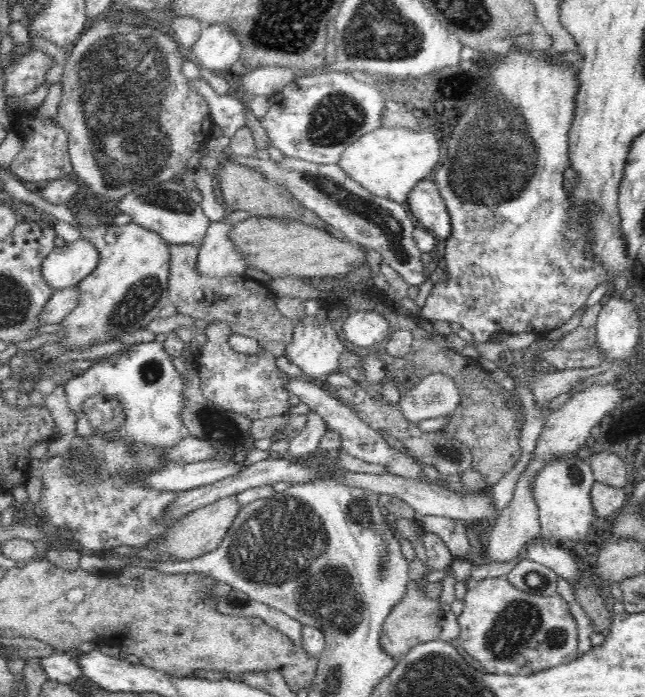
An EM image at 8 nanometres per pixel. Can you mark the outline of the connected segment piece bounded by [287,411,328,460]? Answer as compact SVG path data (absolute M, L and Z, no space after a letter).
M314 411L307 414L307 424L302 432L290 440L287 456L293 460L300 460L317 453L317 446L328 430L326 421Z

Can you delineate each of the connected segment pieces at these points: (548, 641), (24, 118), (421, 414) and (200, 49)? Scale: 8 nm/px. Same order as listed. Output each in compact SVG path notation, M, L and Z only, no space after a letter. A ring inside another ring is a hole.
M464 558L455 559L450 564L456 582L466 582L467 594L463 598L463 611L458 615L460 625L458 644L468 655L478 658L486 672L490 674L524 675L530 676L535 672L568 664L578 657L578 632L576 619L570 613L568 603L559 595L538 596L522 592L510 584L505 577L480 578L476 580L470 576L472 562Z
M24 107L21 111L18 109L13 116L13 126L13 130L24 139L21 151L8 167L8 171L18 180L37 187L58 178L66 178L72 173L68 133L62 129L57 120L46 122L40 118L37 108Z
M440 372L426 376L420 384L401 393L399 407L403 417L418 423L428 418L451 415L461 404L462 387Z
M225 24L204 27L192 49L185 52L188 61L202 64L204 68L220 73L226 70L238 70L243 54L241 40Z

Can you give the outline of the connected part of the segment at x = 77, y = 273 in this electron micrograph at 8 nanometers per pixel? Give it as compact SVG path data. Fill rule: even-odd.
M81 237L54 250L41 264L41 273L46 284L57 292L74 287L86 278L98 264L99 252L94 245Z

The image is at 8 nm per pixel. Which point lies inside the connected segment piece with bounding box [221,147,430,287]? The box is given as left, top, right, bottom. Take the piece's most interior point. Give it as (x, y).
(382, 224)

